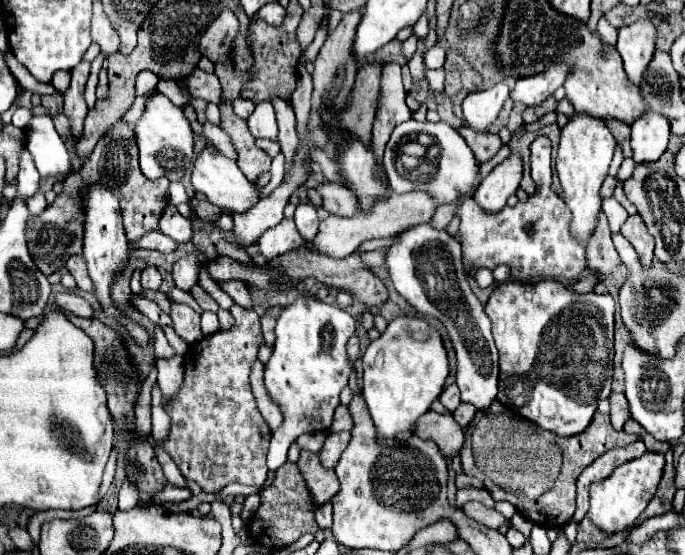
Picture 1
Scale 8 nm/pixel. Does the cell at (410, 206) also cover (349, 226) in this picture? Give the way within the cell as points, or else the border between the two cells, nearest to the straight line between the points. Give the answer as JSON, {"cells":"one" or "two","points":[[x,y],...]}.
{"cells":"one","points":[[380,225]]}

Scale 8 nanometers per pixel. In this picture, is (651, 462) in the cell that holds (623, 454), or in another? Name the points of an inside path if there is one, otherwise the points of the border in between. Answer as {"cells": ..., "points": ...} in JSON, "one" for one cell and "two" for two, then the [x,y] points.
{"cells":"two","points":[[587,516],[590,487],[595,482],[609,477],[622,463],[639,459],[648,451]]}

